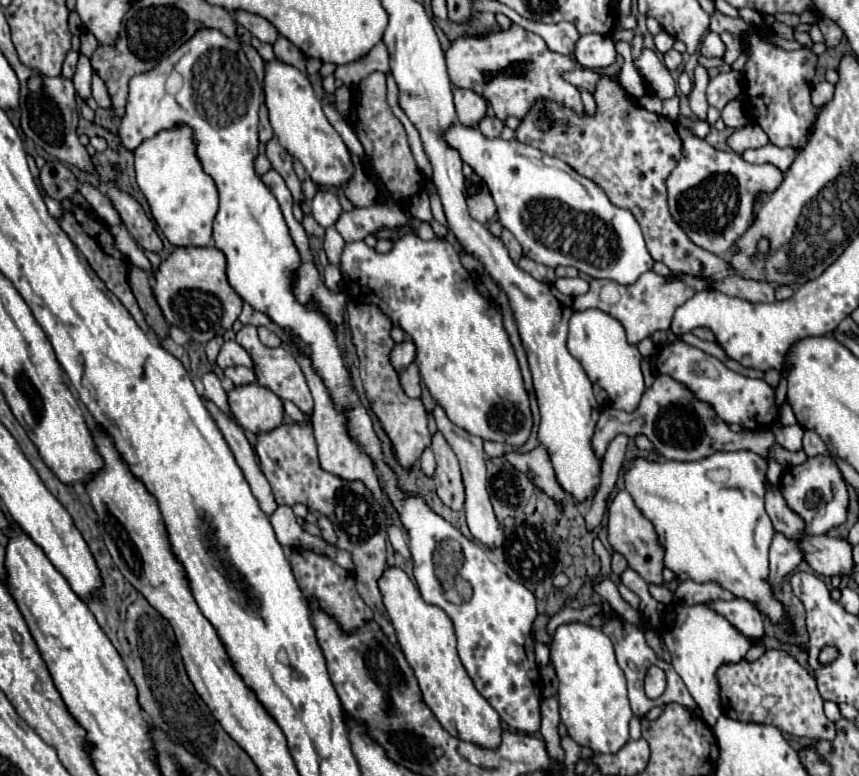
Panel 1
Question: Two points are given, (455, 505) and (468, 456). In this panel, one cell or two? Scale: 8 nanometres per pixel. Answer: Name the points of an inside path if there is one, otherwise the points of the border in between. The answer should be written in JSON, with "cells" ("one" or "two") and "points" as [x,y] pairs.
{"cells":"two","points":[[438,432],[444,436],[444,439],[458,458],[466,492],[465,511]]}

